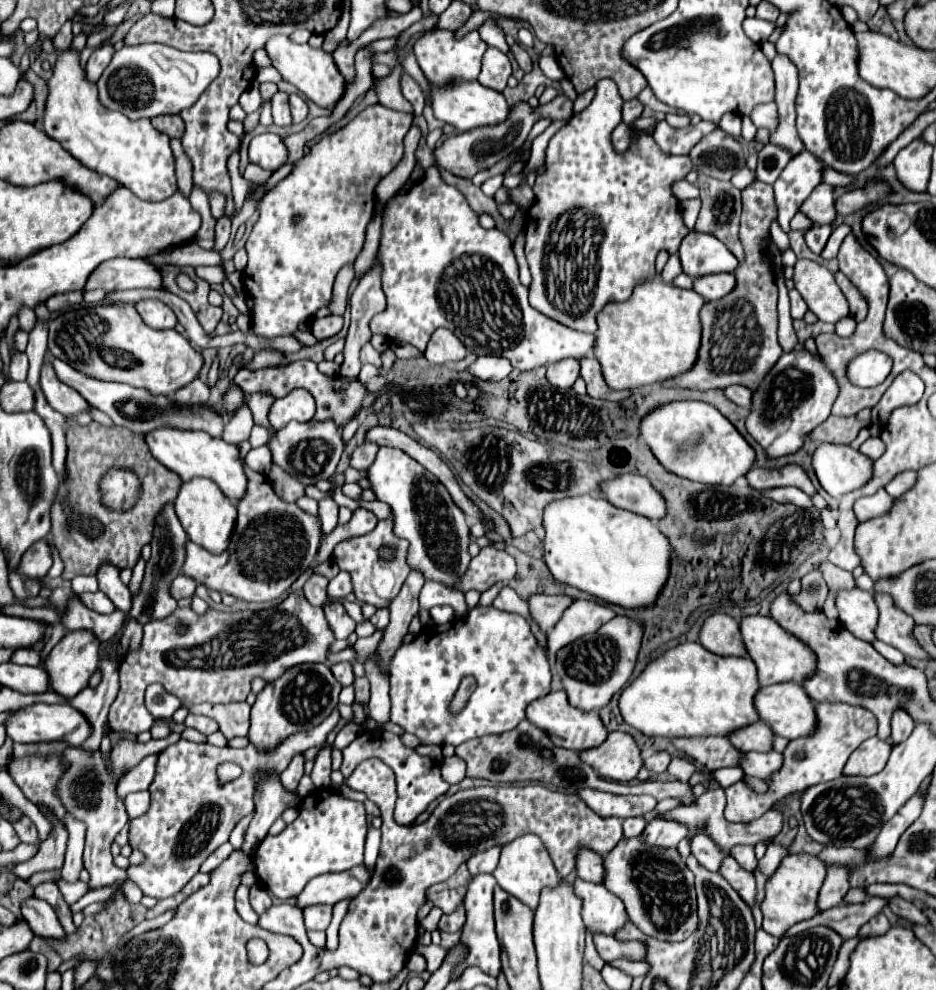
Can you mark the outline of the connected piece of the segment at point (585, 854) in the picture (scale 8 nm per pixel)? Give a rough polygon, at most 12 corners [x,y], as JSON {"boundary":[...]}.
{"boundary":[[590,849],[576,857],[578,877],[604,881],[604,859]]}

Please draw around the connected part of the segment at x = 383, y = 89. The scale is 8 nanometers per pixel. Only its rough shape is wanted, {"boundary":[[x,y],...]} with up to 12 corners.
{"boundary":[[402,65],[388,77],[374,77],[374,91],[382,105],[412,113],[400,91]]}

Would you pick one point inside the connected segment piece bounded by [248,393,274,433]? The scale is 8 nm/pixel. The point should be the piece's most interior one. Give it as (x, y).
(259, 404)

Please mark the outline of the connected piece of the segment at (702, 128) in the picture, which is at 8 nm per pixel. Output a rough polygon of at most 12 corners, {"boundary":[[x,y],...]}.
{"boundary":[[660,121],[652,137],[666,155],[688,151],[714,129],[710,121],[676,129]]}

